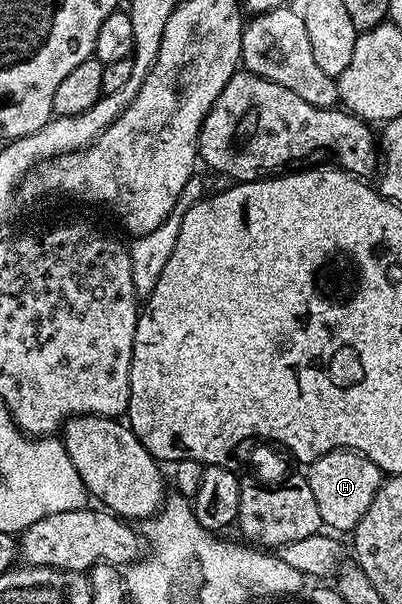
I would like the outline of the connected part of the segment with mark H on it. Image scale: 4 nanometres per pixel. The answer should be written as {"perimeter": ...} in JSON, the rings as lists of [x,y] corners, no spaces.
{"perimeter":[[[351,449],[331,451],[307,464],[306,478],[310,493],[314,493],[314,501],[318,504],[321,524],[325,528],[333,527],[328,528],[333,532],[351,532],[356,528],[366,509],[370,509],[382,484],[380,467],[359,451]]]}

